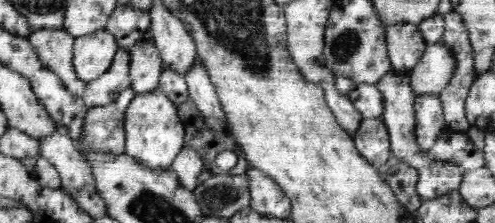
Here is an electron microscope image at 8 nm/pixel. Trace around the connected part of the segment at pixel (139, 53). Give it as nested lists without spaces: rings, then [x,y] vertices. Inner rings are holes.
[[[137,43],[128,50],[131,58],[130,88],[139,96],[155,93],[159,87],[160,75],[165,71],[155,45]]]

